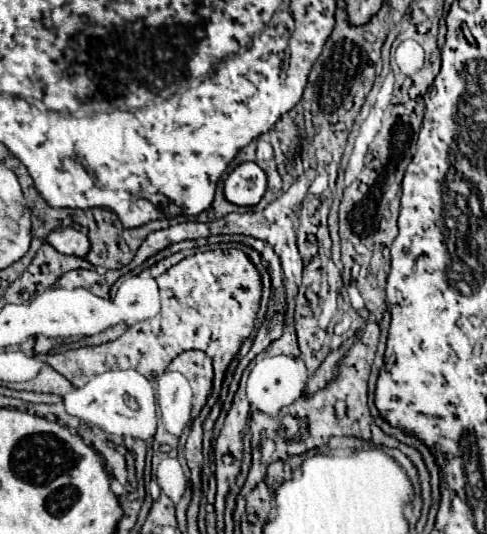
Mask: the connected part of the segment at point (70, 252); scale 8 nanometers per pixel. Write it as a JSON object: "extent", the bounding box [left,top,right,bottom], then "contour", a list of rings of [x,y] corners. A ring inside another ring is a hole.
{"extent":[47,228,89,256],"contour":[[[57,228],[47,236],[47,242],[65,256],[85,256],[89,252],[89,240],[75,228]]]}

